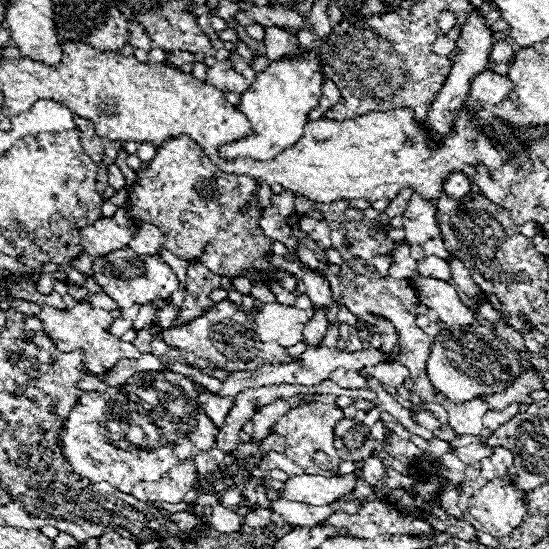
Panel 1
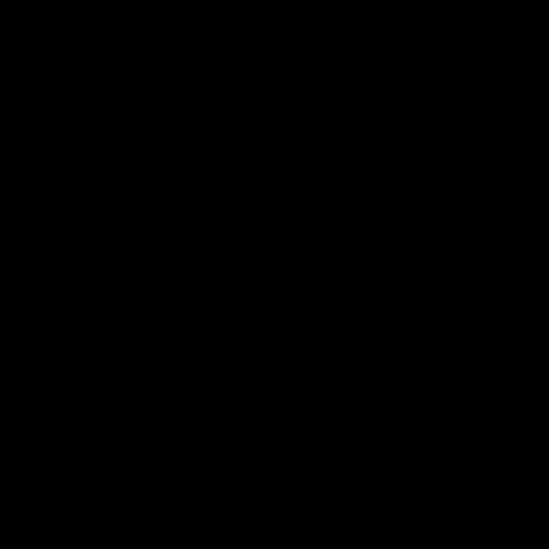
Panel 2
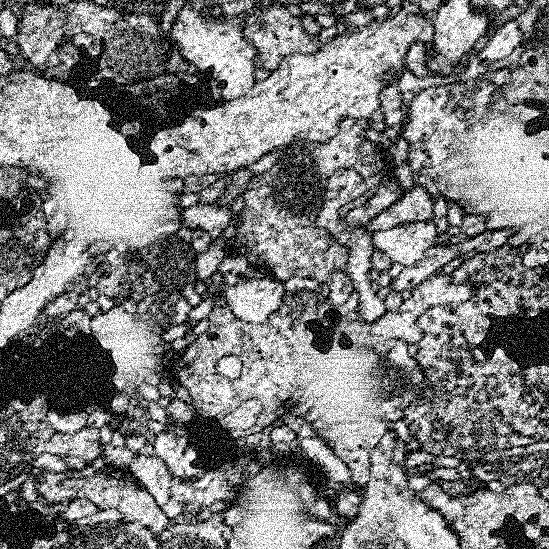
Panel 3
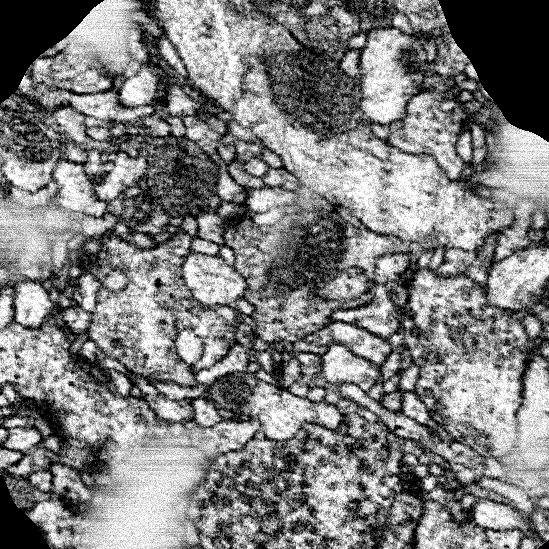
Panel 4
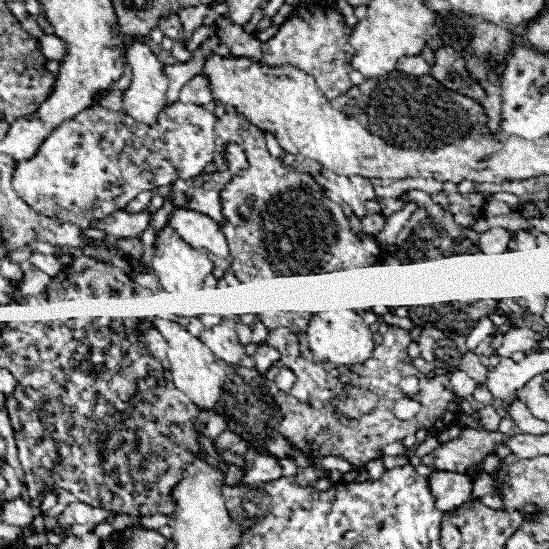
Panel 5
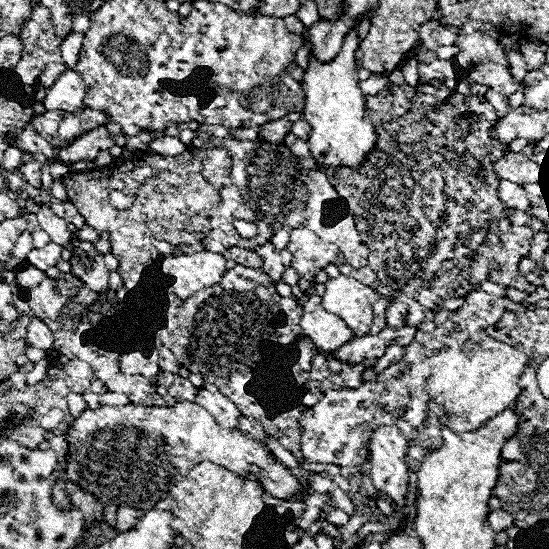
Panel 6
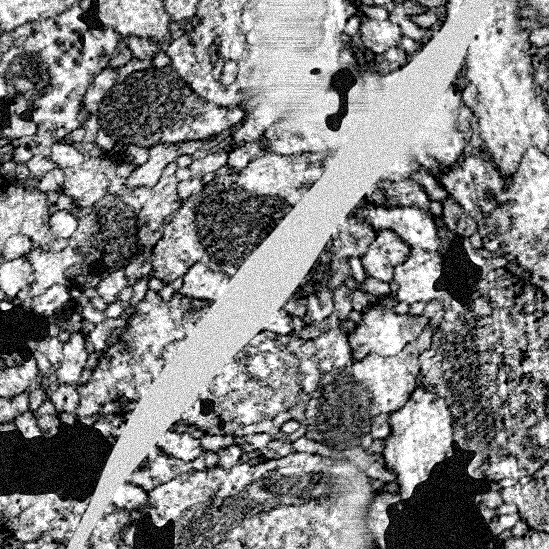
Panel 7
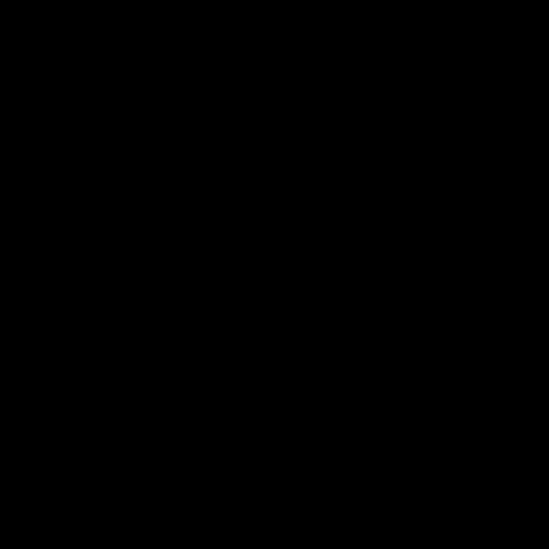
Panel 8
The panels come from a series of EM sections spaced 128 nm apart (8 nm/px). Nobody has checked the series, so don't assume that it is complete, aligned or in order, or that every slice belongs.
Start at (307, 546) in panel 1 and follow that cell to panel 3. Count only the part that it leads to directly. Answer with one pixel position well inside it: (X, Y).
(307, 534)

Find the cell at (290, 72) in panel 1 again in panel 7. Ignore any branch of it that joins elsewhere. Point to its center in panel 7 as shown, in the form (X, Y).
(134, 6)

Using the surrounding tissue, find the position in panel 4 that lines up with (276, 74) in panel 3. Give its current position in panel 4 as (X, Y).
(400, 158)

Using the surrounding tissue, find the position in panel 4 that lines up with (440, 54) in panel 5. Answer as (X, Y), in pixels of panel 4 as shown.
(348, 32)

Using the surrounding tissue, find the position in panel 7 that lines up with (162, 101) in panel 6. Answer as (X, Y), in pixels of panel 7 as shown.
(236, 484)

